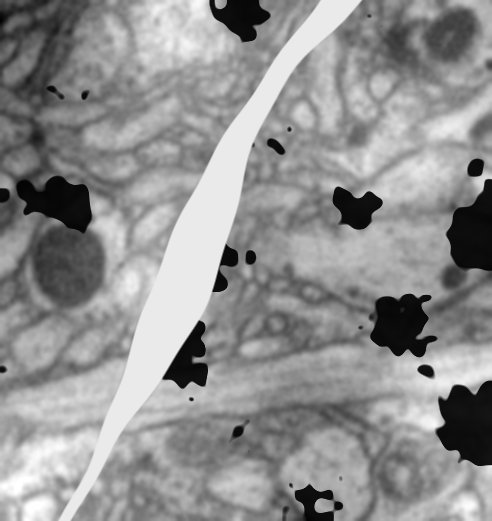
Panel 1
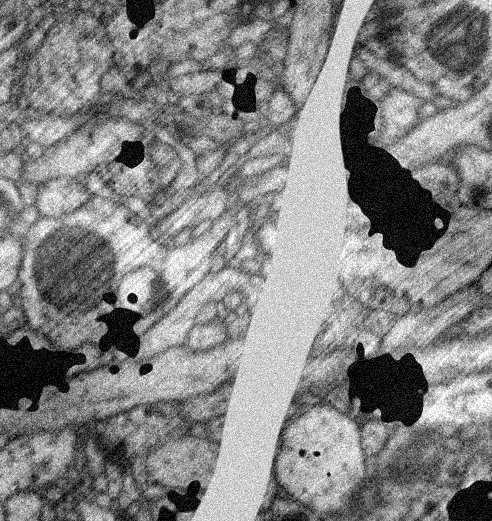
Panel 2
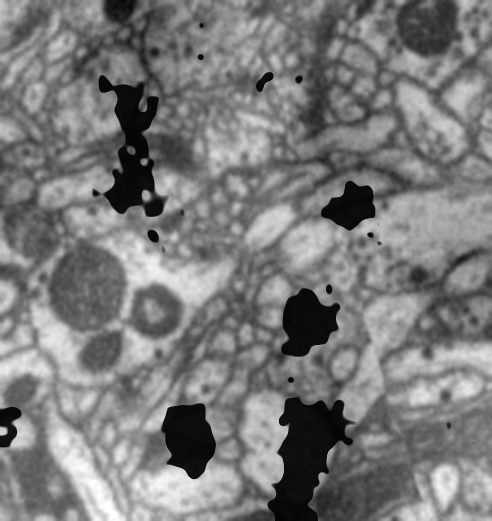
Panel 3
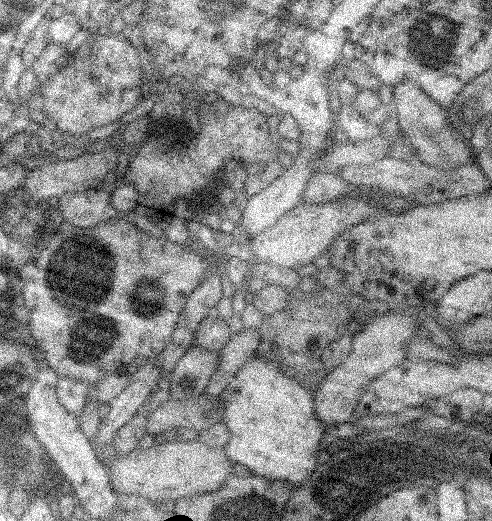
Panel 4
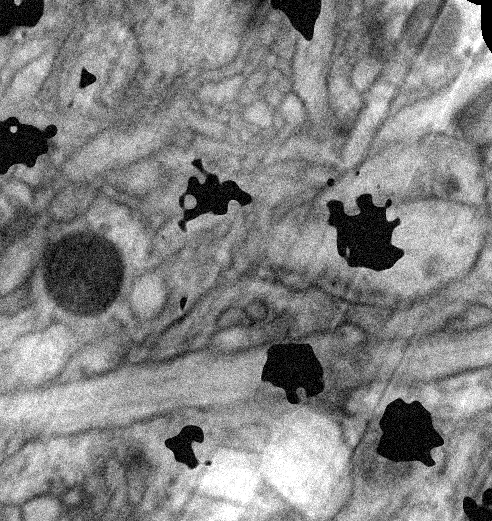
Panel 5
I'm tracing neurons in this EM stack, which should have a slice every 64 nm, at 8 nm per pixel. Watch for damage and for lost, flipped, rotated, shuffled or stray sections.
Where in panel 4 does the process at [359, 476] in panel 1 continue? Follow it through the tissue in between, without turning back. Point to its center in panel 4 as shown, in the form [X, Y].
[273, 430]

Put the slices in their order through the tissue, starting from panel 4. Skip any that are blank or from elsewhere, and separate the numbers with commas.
4, 3, 2, 5, 1

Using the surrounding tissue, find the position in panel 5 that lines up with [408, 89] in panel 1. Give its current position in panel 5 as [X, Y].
[389, 78]

